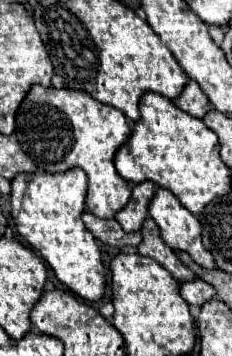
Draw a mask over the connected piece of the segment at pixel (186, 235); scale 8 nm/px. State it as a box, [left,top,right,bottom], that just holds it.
[148,188,216,268]

